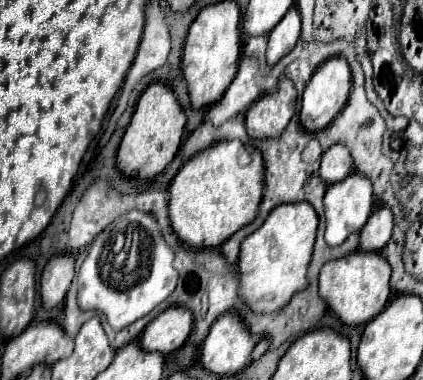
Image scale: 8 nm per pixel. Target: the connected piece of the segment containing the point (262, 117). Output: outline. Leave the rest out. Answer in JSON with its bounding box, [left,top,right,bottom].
[246,78,296,138]

